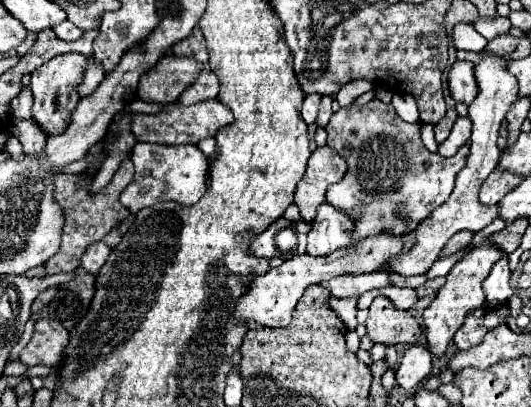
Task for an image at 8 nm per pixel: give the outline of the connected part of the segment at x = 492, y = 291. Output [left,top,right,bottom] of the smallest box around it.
[482,257,512,303]

